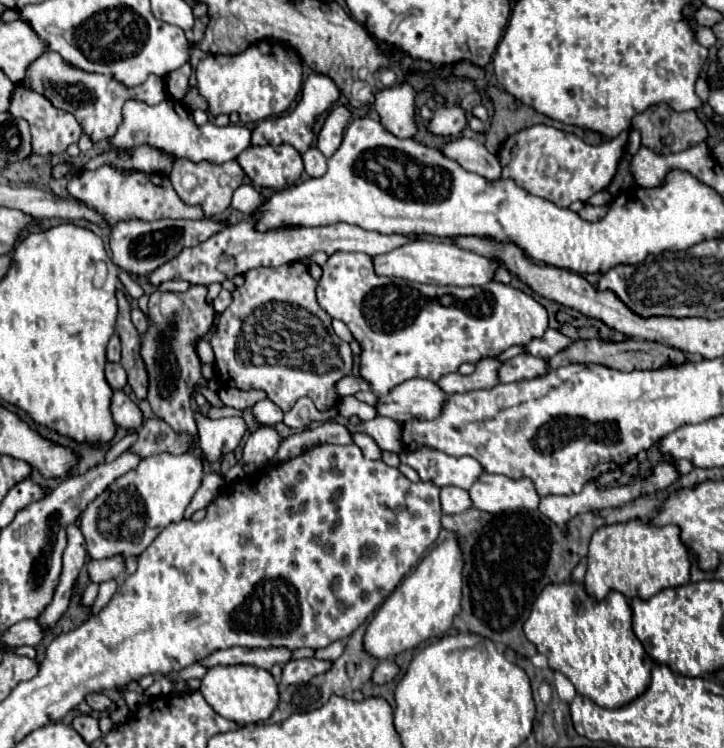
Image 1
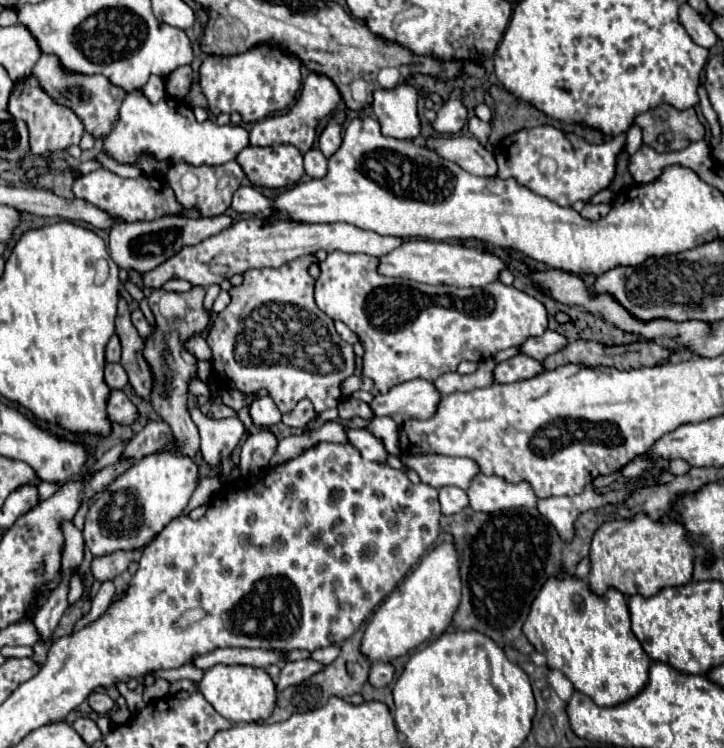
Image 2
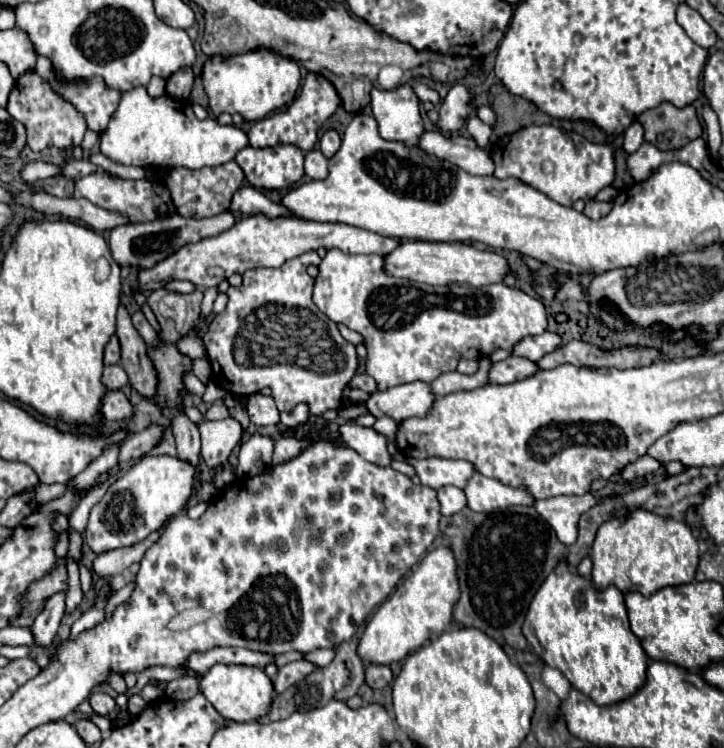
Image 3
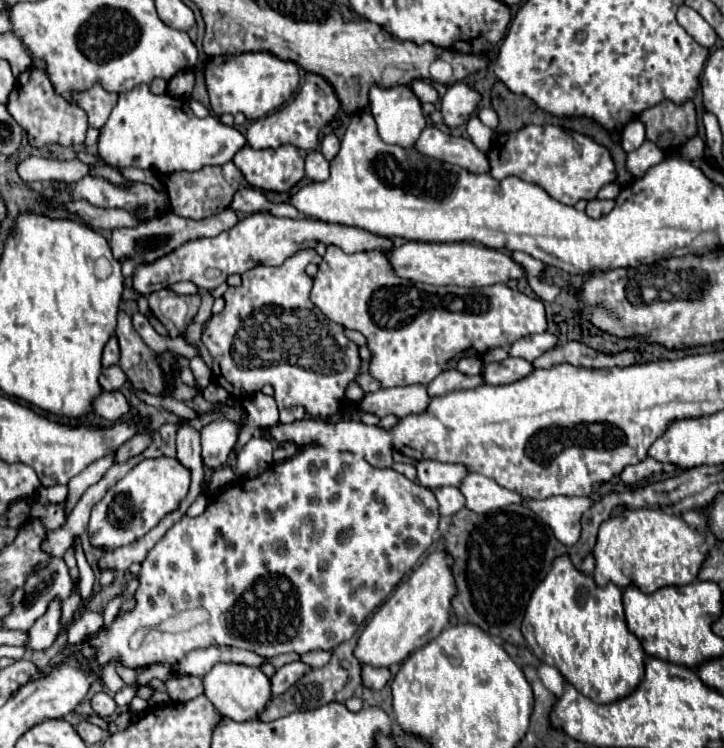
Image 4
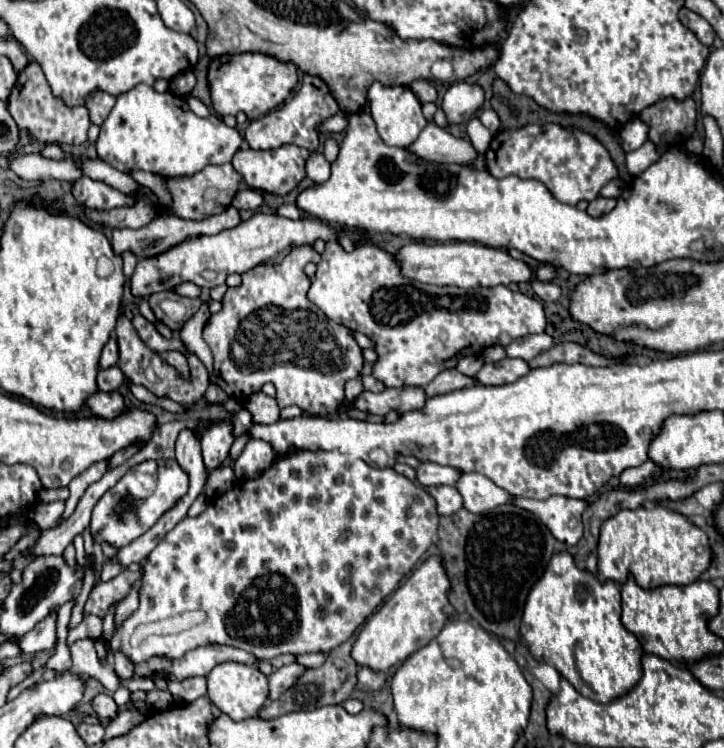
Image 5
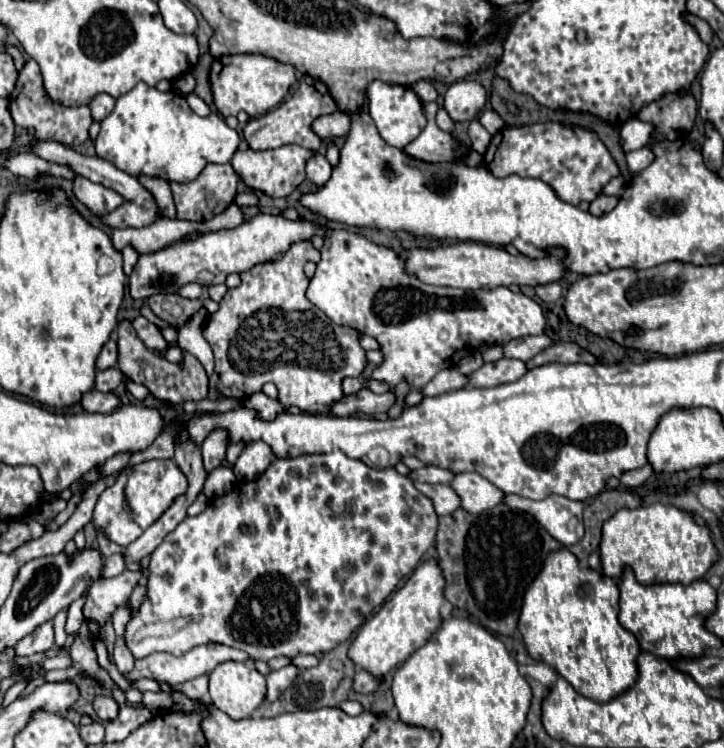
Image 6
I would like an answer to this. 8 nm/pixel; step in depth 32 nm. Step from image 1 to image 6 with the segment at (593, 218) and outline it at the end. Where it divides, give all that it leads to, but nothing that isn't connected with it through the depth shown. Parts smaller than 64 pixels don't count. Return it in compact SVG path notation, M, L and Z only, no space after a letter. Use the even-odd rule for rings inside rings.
M600 194L594 202L590 202L590 214L592 216L600 216L600 214L606 214L606 212L610 212L614 206L618 204L618 198L614 198L614 196L604 196L604 194Z

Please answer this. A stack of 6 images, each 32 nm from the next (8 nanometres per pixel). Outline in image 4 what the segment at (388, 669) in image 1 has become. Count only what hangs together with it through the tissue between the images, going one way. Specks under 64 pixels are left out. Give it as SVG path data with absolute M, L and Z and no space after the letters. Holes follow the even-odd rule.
M364 666L364 676L362 682L364 686L372 688L372 690L380 690L386 686L386 682L392 678L388 668L374 668L374 666Z

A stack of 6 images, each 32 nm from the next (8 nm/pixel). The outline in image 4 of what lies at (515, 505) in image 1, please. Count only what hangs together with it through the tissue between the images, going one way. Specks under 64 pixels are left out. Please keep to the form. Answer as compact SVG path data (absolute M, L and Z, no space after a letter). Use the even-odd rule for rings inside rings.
M472 472L470 476L464 478L464 484L460 486L460 490L466 496L466 508L470 508L472 512L478 512L478 514L524 502L522 494L508 490L508 488L500 486L496 480L476 474L476 472Z

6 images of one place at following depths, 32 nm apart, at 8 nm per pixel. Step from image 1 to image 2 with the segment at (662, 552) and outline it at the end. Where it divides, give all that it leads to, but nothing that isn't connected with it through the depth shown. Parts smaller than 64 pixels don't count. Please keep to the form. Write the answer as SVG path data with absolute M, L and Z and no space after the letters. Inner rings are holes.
M634 516L624 522L602 524L590 544L588 586L602 596L608 588L620 590L624 596L640 594L650 598L662 588L682 586L692 580L694 540L684 532L682 524L662 524L650 516Z

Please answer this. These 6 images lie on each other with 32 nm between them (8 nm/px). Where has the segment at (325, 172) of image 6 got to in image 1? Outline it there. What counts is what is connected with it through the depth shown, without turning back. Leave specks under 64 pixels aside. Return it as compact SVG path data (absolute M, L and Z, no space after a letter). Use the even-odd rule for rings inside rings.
M308 148L304 154L302 154L302 162L304 162L304 170L308 172L308 176L312 178L318 178L318 176L324 176L326 172L326 158L322 156L322 152L318 148Z

